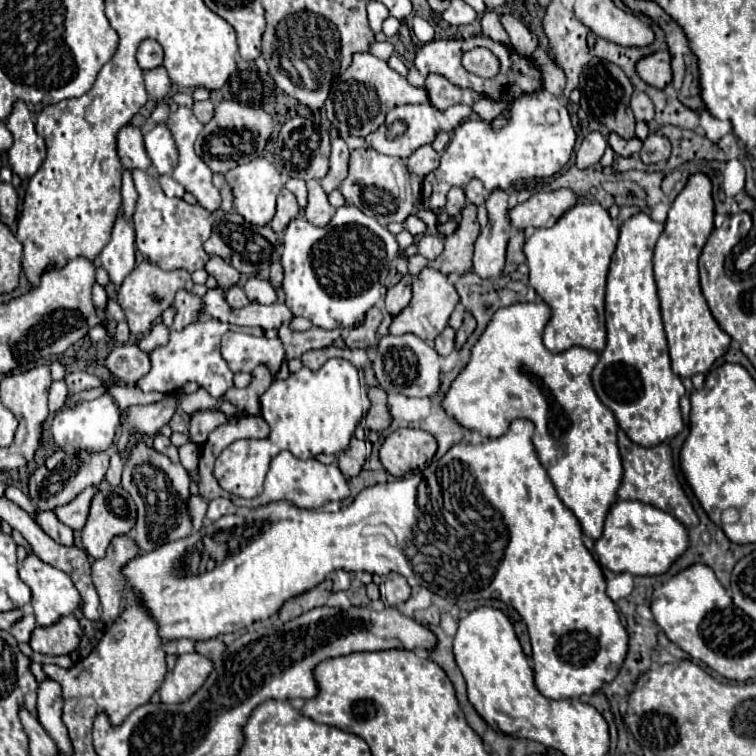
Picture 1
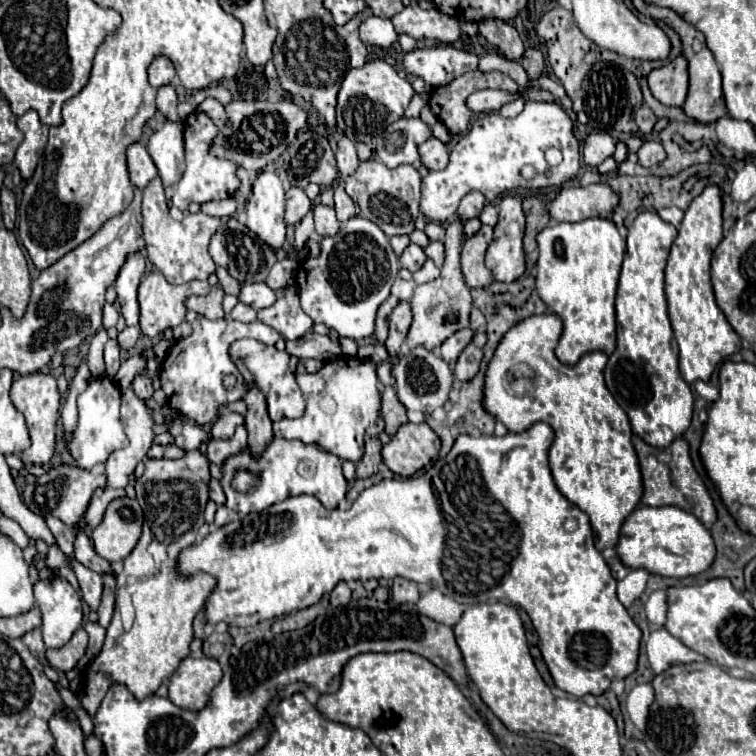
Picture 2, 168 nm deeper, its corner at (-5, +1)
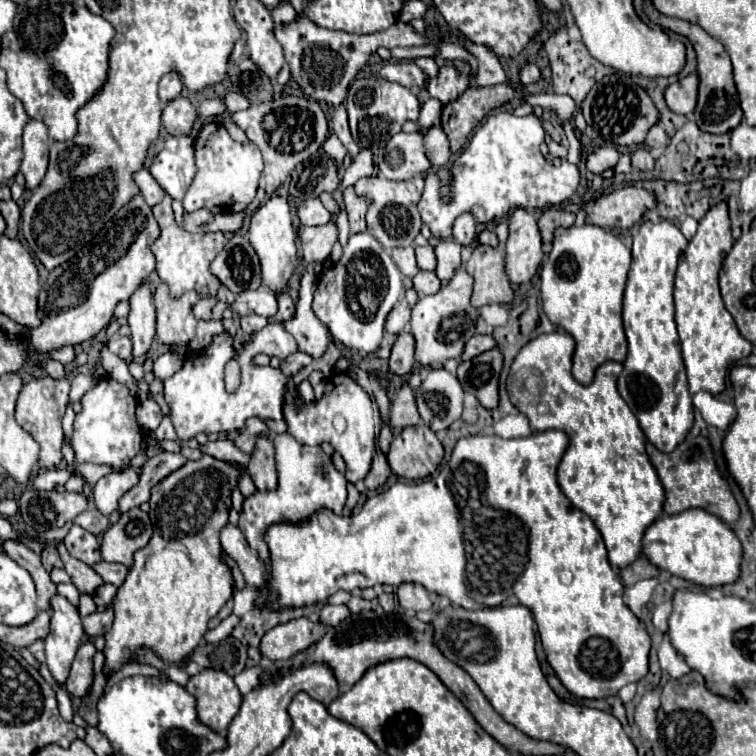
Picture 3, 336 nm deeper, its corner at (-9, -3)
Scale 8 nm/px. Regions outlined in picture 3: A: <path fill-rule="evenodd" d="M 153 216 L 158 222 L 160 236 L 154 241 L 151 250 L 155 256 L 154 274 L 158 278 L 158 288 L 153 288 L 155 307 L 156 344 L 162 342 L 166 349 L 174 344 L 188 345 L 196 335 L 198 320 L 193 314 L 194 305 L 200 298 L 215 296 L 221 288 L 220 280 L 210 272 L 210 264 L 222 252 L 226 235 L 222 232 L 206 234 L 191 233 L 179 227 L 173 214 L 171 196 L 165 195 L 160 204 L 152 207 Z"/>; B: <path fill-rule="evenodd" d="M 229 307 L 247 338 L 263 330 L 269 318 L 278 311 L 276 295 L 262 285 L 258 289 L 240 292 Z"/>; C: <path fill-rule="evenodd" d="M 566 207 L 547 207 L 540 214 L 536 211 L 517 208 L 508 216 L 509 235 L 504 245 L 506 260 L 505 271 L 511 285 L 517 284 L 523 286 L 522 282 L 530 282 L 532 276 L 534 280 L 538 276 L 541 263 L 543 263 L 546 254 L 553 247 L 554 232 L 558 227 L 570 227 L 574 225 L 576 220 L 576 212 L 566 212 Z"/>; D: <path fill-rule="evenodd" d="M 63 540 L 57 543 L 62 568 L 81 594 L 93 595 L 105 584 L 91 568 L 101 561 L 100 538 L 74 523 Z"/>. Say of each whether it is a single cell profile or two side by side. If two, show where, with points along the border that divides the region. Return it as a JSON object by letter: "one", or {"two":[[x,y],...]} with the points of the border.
{"A":{"two":[[158,282],[164,283],[174,297],[188,290],[193,290],[200,297]]},"B":{"two":[[237,318],[247,314],[256,314],[268,319]]},"C":{"two":[[539,214],[537,226],[541,235],[542,249],[546,253]]},"D":{"two":[[63,542],[66,549],[74,557],[81,559],[91,566]]}}

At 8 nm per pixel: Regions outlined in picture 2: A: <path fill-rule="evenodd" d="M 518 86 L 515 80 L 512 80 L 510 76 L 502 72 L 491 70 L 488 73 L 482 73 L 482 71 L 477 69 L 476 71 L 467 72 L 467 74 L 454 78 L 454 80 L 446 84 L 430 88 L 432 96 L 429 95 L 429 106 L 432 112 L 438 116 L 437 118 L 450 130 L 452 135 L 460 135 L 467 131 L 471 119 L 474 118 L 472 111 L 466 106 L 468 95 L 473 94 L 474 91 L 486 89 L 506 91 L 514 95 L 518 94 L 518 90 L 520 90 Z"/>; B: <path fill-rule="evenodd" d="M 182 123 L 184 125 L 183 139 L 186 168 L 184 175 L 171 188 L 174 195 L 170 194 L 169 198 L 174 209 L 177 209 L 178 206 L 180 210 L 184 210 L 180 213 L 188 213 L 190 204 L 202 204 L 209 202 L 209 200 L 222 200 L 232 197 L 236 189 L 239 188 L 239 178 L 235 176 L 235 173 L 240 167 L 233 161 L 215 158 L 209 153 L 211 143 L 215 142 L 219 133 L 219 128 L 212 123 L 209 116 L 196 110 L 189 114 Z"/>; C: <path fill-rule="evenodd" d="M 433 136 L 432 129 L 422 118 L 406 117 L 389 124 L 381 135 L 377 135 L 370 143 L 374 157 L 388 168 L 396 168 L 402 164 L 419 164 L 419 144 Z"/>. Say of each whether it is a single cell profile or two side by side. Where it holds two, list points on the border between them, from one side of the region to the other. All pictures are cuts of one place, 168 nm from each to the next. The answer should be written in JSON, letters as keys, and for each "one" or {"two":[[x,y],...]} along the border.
{"A":"one","B":"one","C":"one"}

